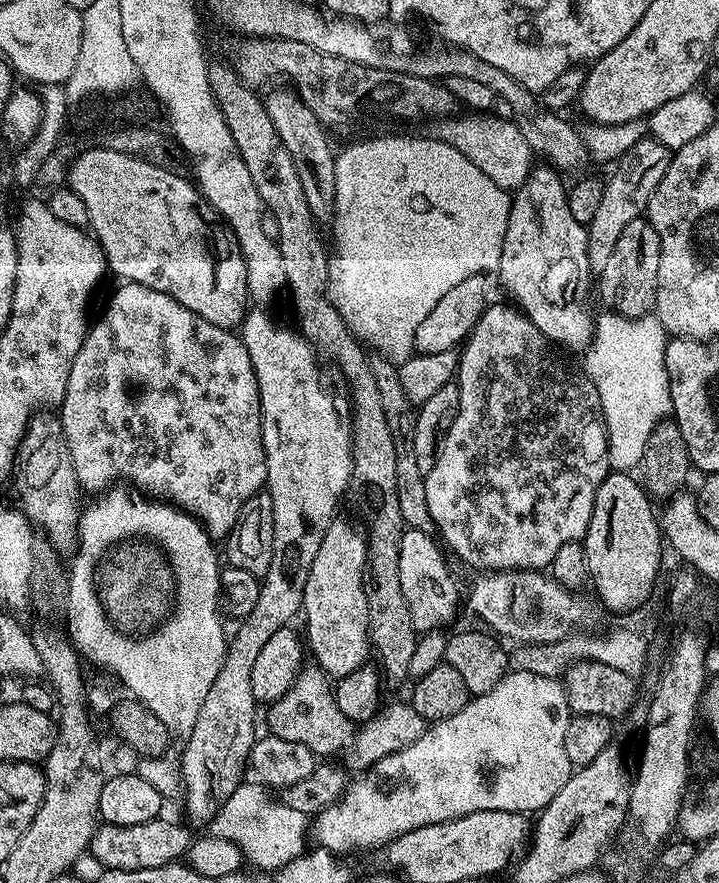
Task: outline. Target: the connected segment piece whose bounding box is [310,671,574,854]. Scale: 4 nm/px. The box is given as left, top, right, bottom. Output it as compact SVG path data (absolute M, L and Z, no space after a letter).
M509 671L498 686L481 696L472 696L465 708L445 720L425 727L418 742L382 758L347 785L339 800L314 816L310 832L319 847L333 854L383 849L410 830L453 820L478 810L502 810L521 814L539 813L562 790L574 765L566 758L564 739L570 719L568 695L557 678Z

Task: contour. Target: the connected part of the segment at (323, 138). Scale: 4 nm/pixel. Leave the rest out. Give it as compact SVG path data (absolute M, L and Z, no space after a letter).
M287 91L270 93L266 96L264 105L270 114L270 122L274 122L274 130L278 130L278 138L282 138L282 146L286 146L294 162L294 170L298 170L298 182L302 182L302 194L306 194L306 206L310 206L310 214L317 222L328 222L336 211L334 148L332 152L331 146L328 145L329 133L322 127L320 120L300 100L295 91Z

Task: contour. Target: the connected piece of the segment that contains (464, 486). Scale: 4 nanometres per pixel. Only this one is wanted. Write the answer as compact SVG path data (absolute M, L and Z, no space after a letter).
M489 303L484 313L478 318L476 327L468 336L466 343L458 352L458 383L460 385L460 408L456 412L450 430L440 442L440 450L436 461L429 472L424 474L426 486L426 506L430 510L433 525L440 527L439 539L446 545L447 551L465 560L468 564L480 568L476 570L491 570L494 572L535 572L544 570L551 565L554 554L566 542L583 541L586 530L590 526L590 514L594 510L594 498L598 486L602 486L608 477L610 465L608 462L608 429L600 415L600 399L598 390L593 386L587 375L579 371L571 372L564 364L559 364L552 357L553 349L550 342L530 322L519 308L508 304Z

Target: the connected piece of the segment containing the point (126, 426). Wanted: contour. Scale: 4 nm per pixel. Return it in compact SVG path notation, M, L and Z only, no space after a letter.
M124 282L119 286L121 288L113 294L104 317L89 327L86 338L78 350L78 358L74 358L74 366L70 366L70 382L66 386L64 400L58 405L58 417L64 431L67 458L73 464L77 482L85 493L92 492L91 494L103 493L117 482L127 482L133 489L149 497L159 498L175 504L177 508L183 508L204 525L209 536L227 538L238 522L242 506L246 506L248 499L265 487L268 478L260 425L260 387L256 381L254 366L250 362L250 354L235 331L206 322L206 318L186 310L186 306L182 306L174 298L158 290L150 290L141 284Z

